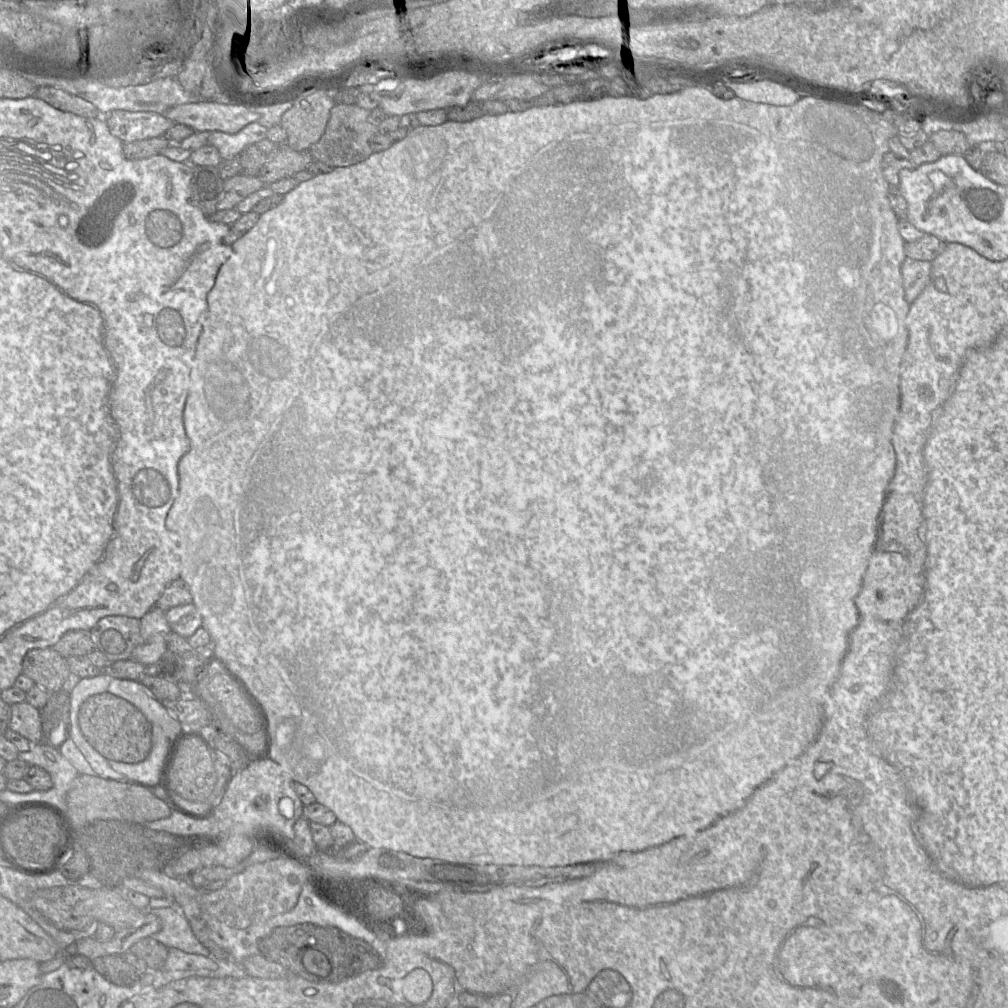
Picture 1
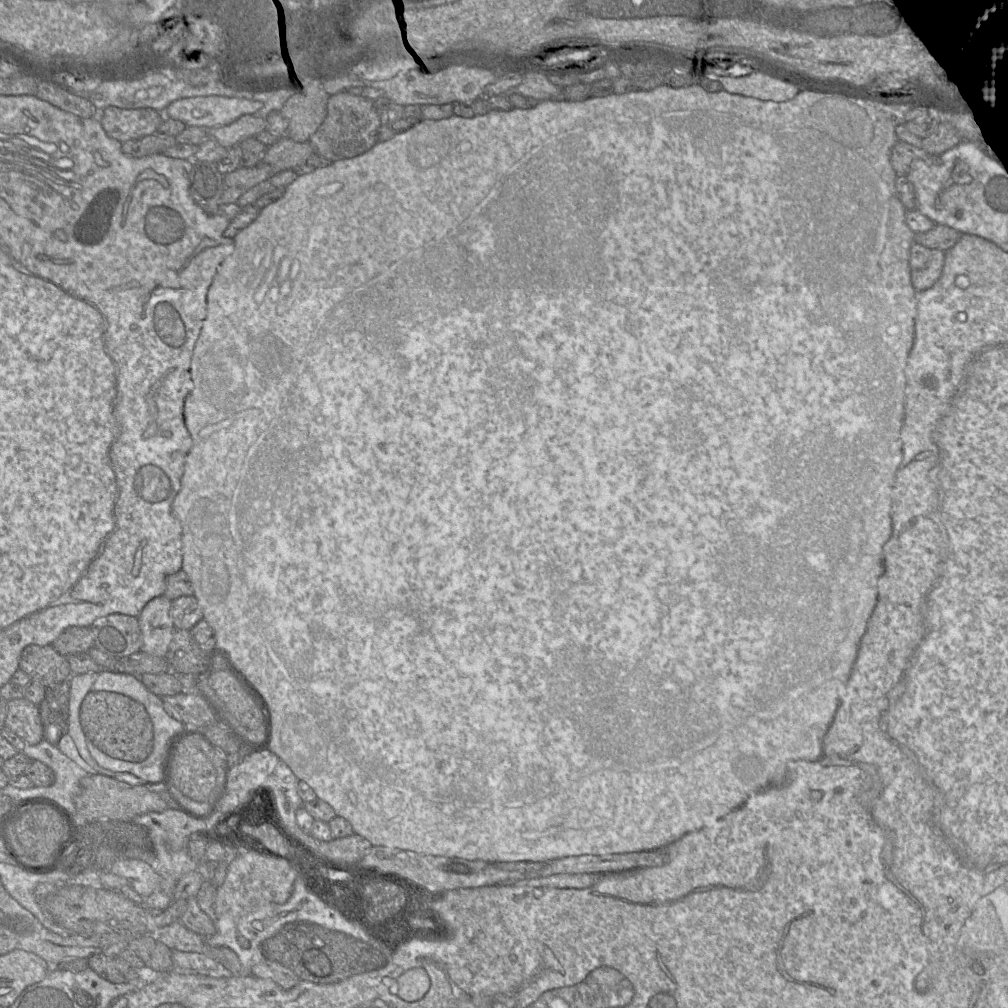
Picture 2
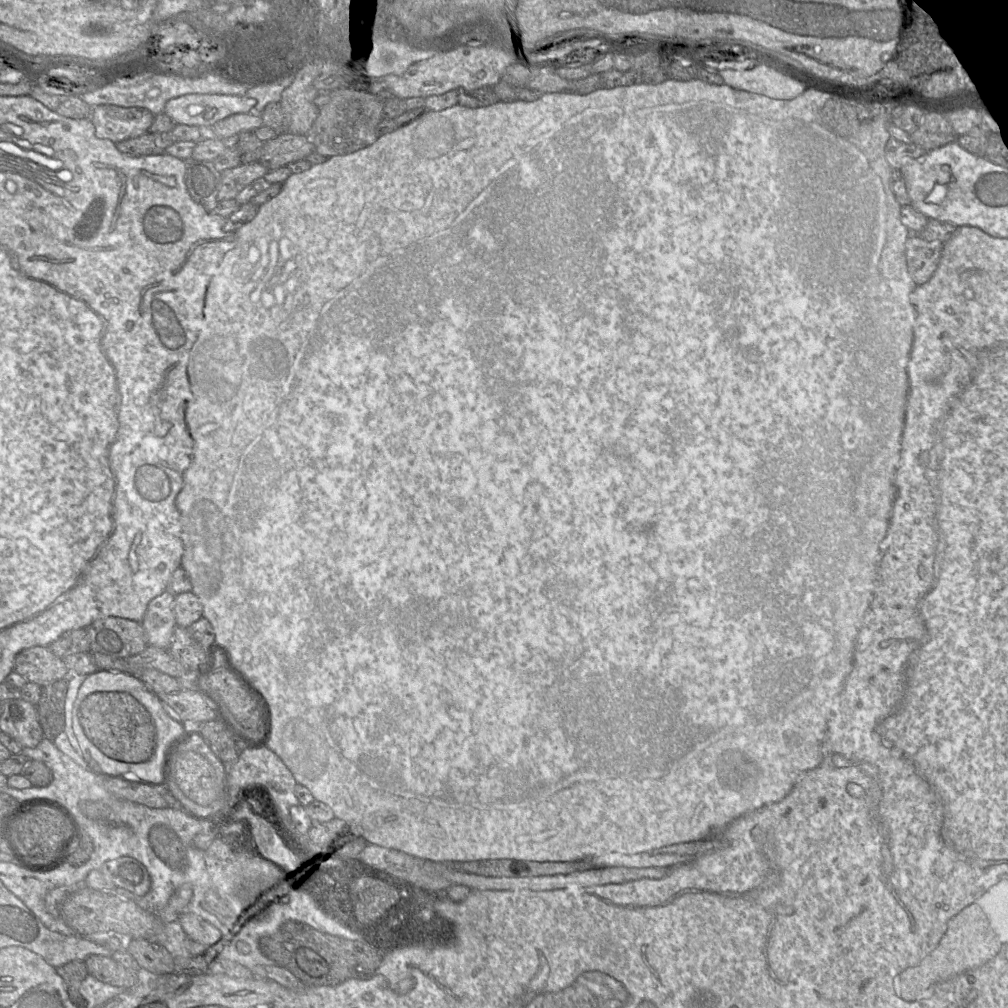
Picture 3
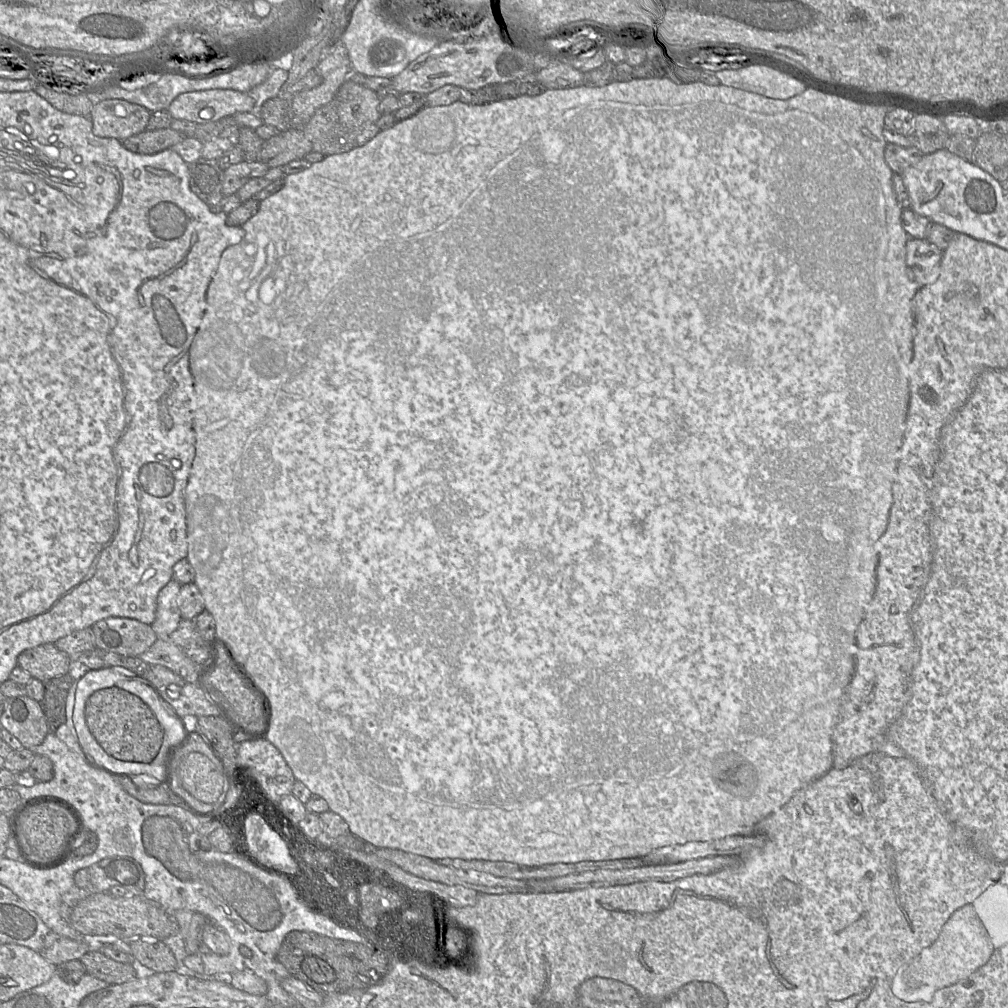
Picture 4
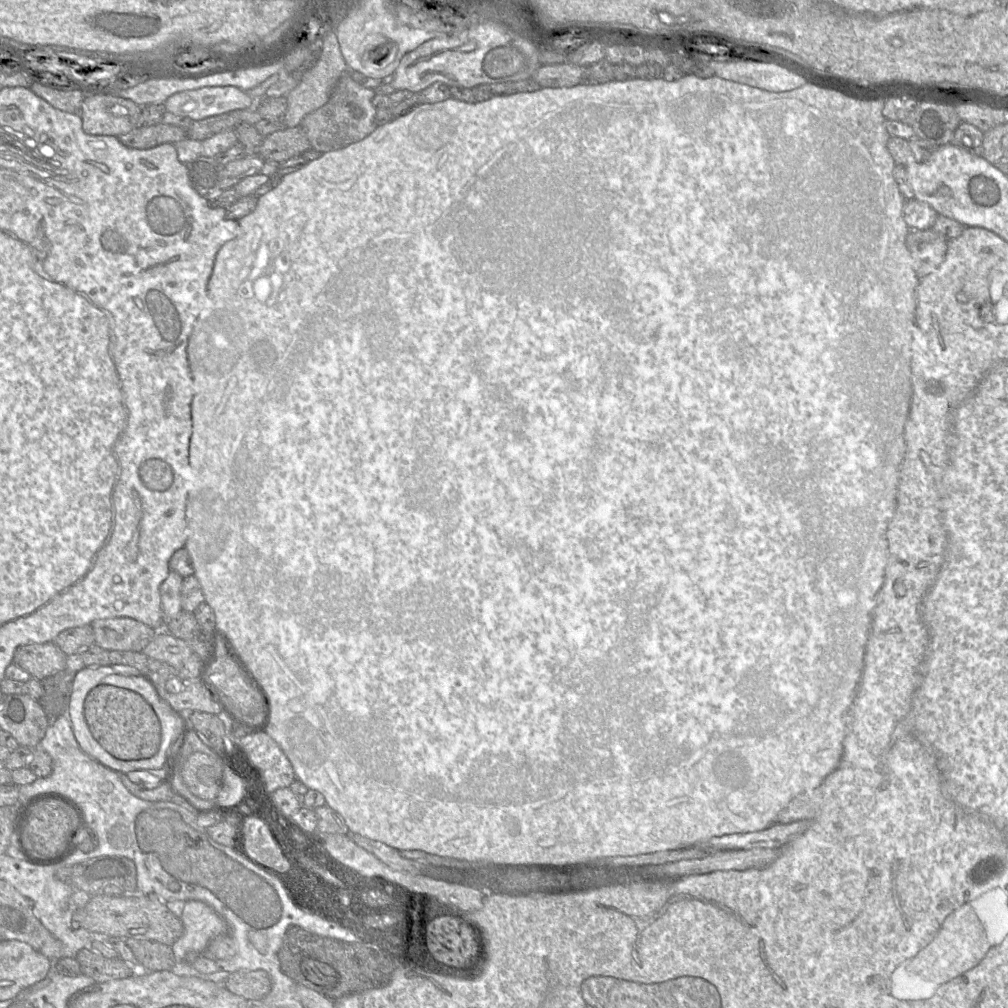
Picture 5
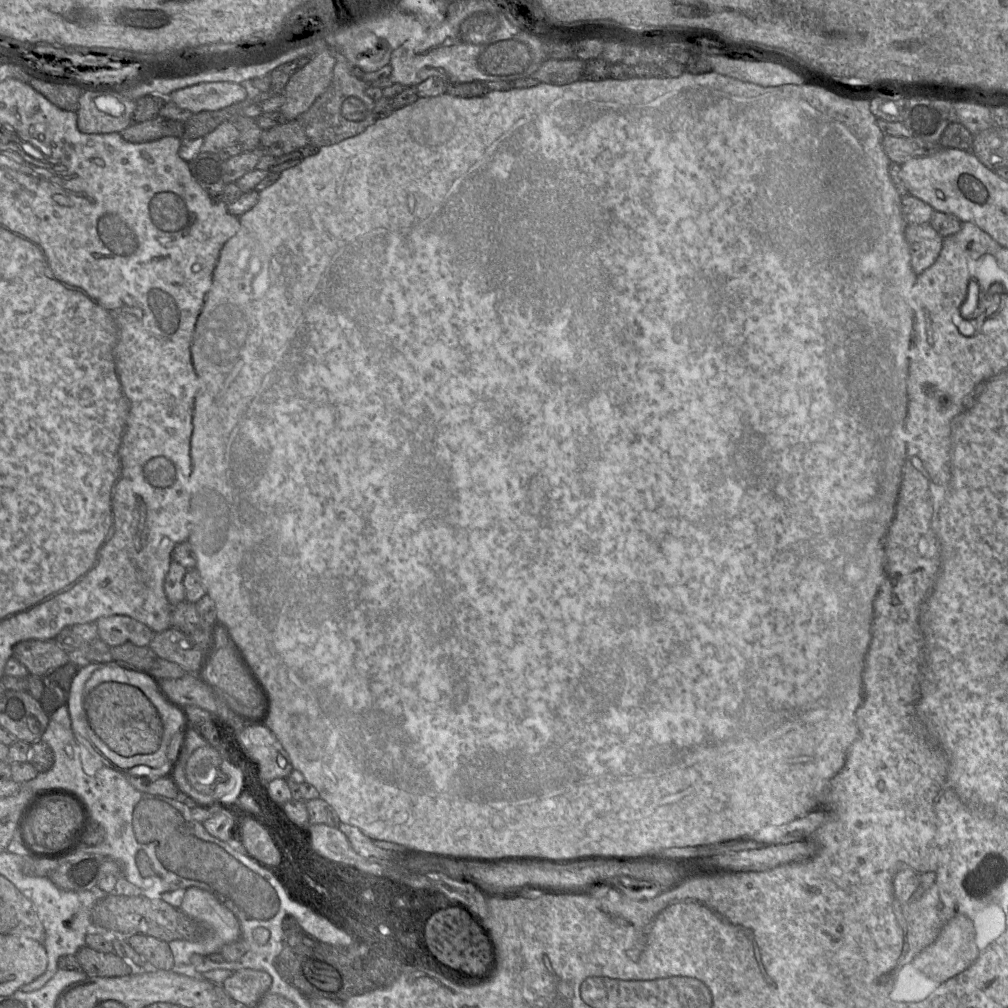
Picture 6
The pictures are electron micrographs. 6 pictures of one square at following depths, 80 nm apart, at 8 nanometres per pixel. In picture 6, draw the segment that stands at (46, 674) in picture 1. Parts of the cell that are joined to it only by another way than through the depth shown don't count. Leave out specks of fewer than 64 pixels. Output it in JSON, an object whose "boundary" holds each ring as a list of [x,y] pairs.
{"boundary":[[[22,640],[13,647],[12,657],[35,677],[42,677],[70,662],[70,655],[55,640]]]}

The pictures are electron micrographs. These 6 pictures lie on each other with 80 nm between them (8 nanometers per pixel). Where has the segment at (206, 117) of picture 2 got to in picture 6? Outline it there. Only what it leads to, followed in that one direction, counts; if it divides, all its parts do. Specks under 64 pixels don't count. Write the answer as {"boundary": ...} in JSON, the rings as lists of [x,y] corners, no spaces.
{"boundary":[[[209,82],[185,87],[172,92],[167,99],[191,113],[216,111],[242,102],[246,89],[238,83]]]}

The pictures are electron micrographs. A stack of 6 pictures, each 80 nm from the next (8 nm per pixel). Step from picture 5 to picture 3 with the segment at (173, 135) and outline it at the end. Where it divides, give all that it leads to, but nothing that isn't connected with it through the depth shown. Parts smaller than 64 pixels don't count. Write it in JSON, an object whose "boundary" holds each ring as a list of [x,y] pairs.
{"boundary":[[[147,132],[141,136],[116,143],[120,152],[130,156],[147,156],[165,153],[166,148],[174,144],[171,132]]]}

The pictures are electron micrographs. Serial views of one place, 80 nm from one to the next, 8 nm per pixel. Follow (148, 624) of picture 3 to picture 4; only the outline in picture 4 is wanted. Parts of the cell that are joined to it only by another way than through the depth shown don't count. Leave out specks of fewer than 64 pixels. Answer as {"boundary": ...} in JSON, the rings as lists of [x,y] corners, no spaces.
{"boundary":[[[172,579],[158,594],[156,615],[151,624],[158,638],[169,638],[182,619],[178,607],[178,595],[181,586],[176,580]]]}

